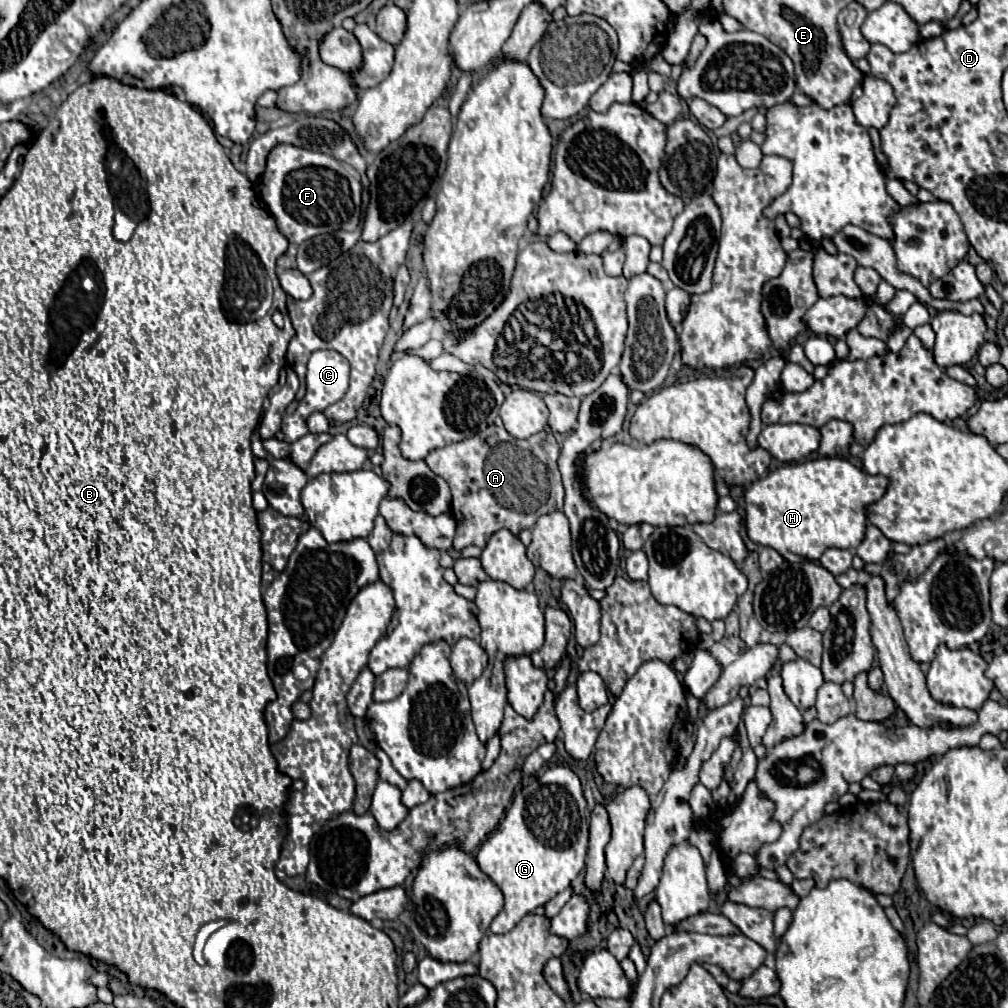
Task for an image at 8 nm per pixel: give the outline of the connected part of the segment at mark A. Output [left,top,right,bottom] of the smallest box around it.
[426,424,564,550]

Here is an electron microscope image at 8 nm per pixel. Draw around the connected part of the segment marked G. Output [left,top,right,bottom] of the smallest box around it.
[476,766,588,934]

